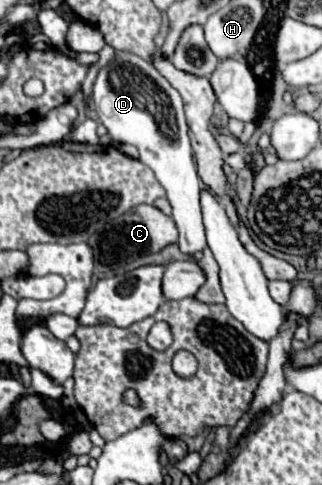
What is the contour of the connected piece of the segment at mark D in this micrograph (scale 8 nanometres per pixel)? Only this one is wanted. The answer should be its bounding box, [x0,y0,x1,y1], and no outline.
[93,52,207,254]

